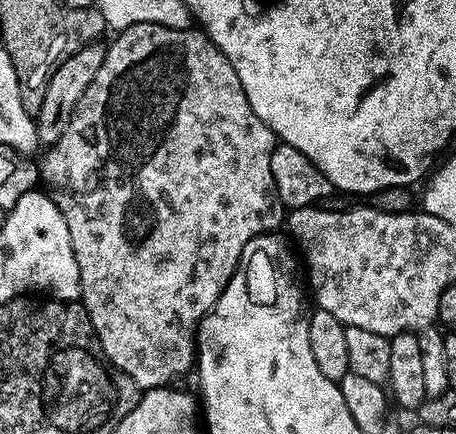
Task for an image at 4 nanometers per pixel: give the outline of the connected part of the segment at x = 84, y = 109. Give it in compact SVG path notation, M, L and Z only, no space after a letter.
M141 22L120 31L112 44L106 45L104 61L97 70L96 77L89 83L84 96L76 104L64 133L42 153L41 180L51 200L61 210L65 226L69 226L69 238L73 242L73 254L77 258L77 270L81 290L79 291L83 308L89 314L95 328L95 337L103 347L109 363L129 374L141 390L166 388L182 372L192 371L197 360L197 337L199 324L211 313L223 287L235 272L245 246L254 236L265 236L276 231L284 223L285 209L273 182L271 155L277 143L275 133L253 114L249 98L237 78L237 70L221 54L206 32L194 27L171 29L169 26L153 22Z

